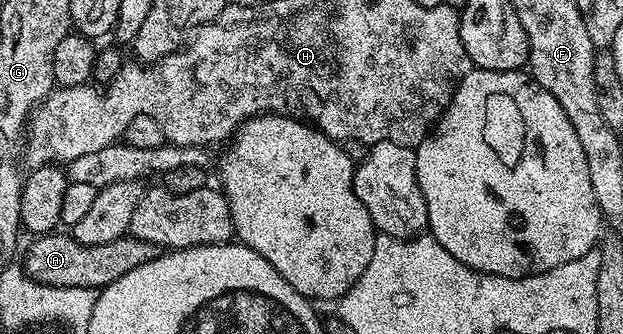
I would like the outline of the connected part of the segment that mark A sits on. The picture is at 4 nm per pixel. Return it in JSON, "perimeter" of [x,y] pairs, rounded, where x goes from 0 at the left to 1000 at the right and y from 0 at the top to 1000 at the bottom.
{"perimeter":[[[67,701],[55,713],[40,763],[40,781],[37,778],[37,802],[45,826],[79,856],[140,859],[161,868],[188,844],[217,799],[226,799],[230,787],[257,769],[262,754],[257,737],[223,719],[212,704],[178,719],[175,728],[133,731],[112,701],[95,701]]]}

